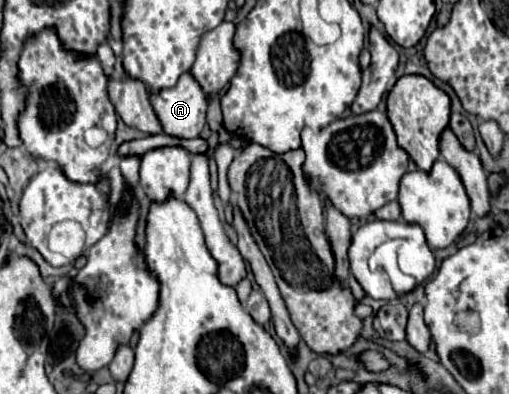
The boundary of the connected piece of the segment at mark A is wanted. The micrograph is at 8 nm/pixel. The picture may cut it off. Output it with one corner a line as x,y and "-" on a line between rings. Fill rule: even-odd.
190,71
180,75
174,87
150,93
150,103
166,135
182,139
200,135
206,121
208,99

